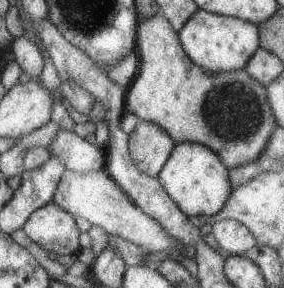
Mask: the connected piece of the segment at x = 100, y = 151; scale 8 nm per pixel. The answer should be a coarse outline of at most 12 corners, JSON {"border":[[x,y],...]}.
{"border":[[60,129],[47,146],[72,172],[104,171],[103,147]]}

